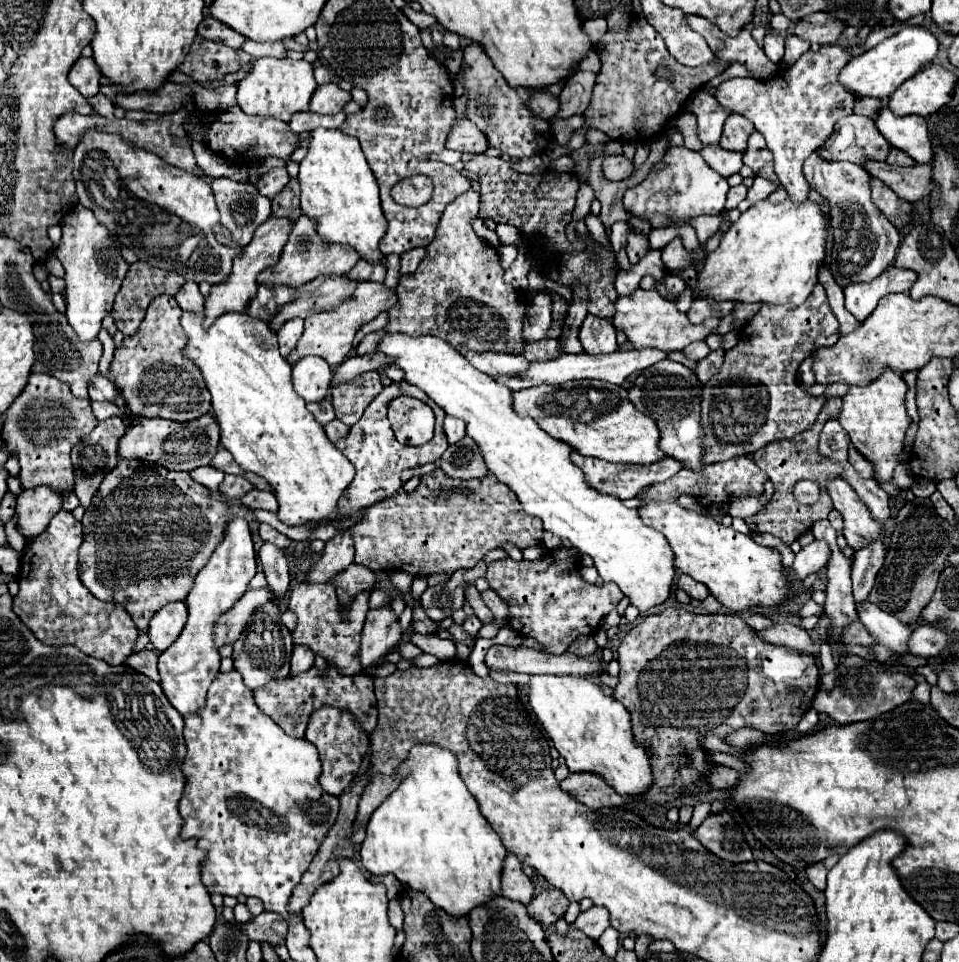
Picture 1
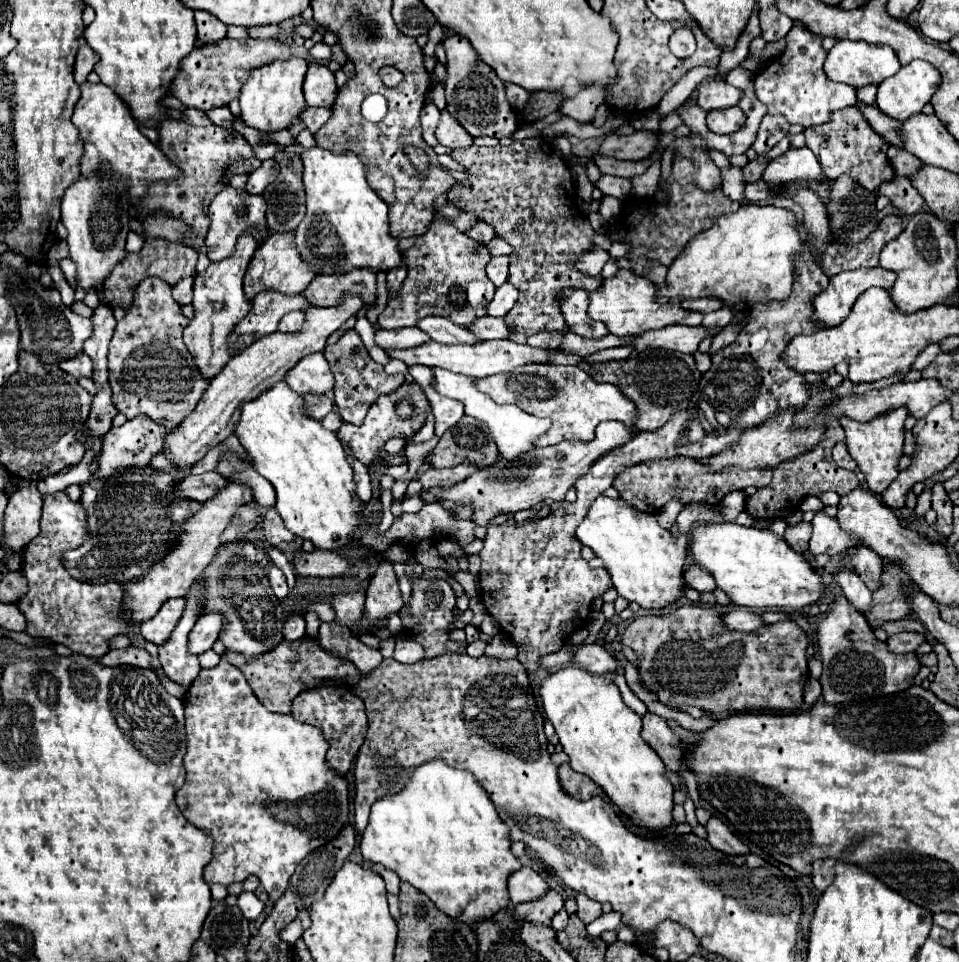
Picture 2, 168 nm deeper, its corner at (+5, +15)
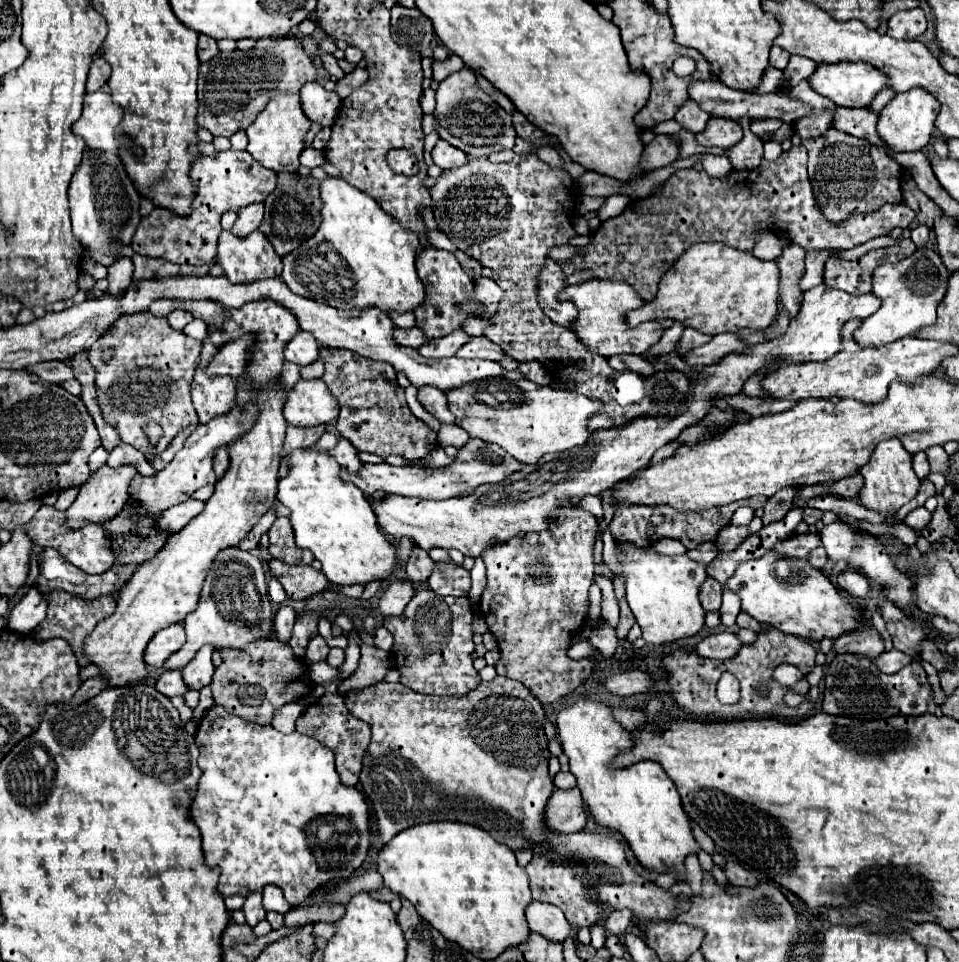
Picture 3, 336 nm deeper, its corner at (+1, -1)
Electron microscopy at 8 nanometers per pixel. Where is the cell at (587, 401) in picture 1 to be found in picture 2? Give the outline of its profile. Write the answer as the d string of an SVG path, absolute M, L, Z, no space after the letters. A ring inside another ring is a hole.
M536 364L520 368L516 374L498 374L476 380L478 388L496 400L496 404L516 404L524 412L550 418L552 428L536 442L538 446L554 446L564 440L572 442L590 442L594 440L594 430L604 420L620 420L628 428L636 426L638 410L632 400L626 400L620 394L620 388L606 382L596 382L588 372L580 366L552 366L552 364Z

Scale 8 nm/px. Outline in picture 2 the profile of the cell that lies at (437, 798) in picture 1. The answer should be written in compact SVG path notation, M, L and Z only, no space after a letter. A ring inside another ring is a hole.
M436 758L418 766L400 792L386 794L372 804L370 822L362 834L360 850L364 860L378 862L396 872L402 882L420 888L440 912L464 920L466 924L474 924L510 904L506 878L510 872L522 868L522 862L510 852L510 844L508 826L500 820L492 800L488 800L488 794L476 778L466 770L450 768L444 760Z

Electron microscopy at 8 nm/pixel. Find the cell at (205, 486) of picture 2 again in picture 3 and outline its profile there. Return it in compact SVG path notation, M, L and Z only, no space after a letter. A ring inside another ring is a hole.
M186 500L178 506L172 506L168 510L164 510L156 522L156 526L160 526L164 532L170 532L170 534L176 534L180 532L194 516L198 516L200 512L204 510L204 502L200 500Z

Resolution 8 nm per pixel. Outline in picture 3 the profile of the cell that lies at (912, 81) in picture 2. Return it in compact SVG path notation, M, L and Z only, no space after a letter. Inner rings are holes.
M912 88L904 94L898 94L882 108L882 112L878 114L876 130L880 132L880 138L888 144L888 148L896 148L896 152L924 150L924 146L930 142L938 112L940 112L940 104L936 98L932 98L922 88Z

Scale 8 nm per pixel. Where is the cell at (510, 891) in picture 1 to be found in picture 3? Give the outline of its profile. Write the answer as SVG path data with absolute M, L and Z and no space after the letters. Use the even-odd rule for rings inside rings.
M532 902L526 908L528 926L532 932L552 940L552 942L564 942L570 936L570 924L560 912L560 908L544 902Z

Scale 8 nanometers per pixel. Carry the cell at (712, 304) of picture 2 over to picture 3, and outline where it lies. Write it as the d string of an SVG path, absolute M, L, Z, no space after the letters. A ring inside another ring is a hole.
M684 328L684 334L682 334L682 338L680 338L678 356L684 358L692 348L698 348L698 346L706 344L708 340L712 340L712 336L708 336L708 334L700 334L700 332L694 330L694 328Z

